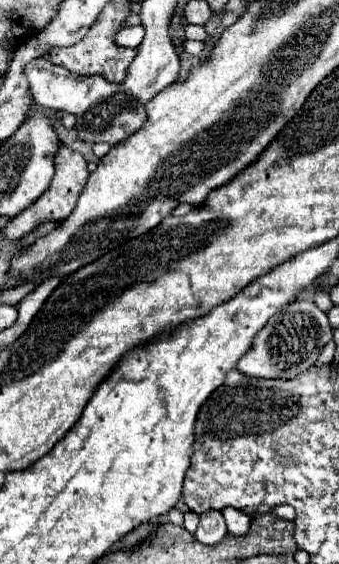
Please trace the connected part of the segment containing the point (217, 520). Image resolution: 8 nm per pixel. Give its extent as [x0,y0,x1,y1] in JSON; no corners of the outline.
[196,511,226,545]

